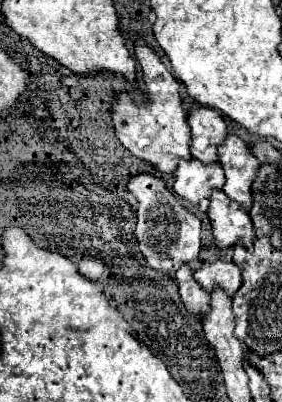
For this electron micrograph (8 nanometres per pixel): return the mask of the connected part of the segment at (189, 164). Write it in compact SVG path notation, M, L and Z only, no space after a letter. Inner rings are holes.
M185 159L175 171L173 191L191 203L201 203L201 199L209 199L211 189L221 189L225 183L225 173L221 163L201 165L201 161Z

